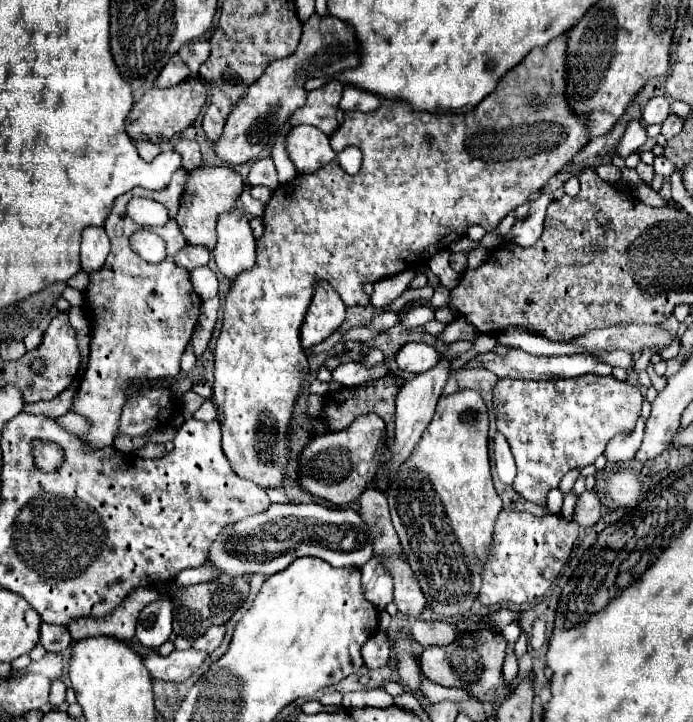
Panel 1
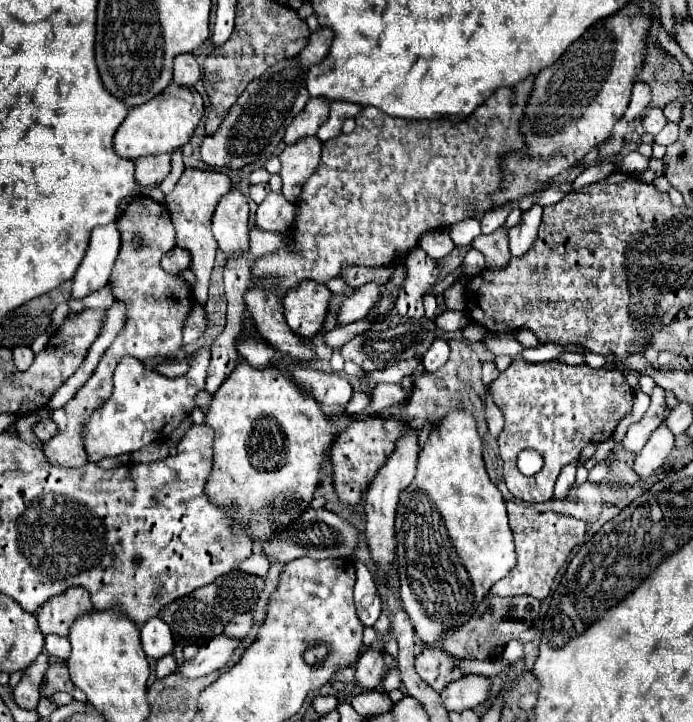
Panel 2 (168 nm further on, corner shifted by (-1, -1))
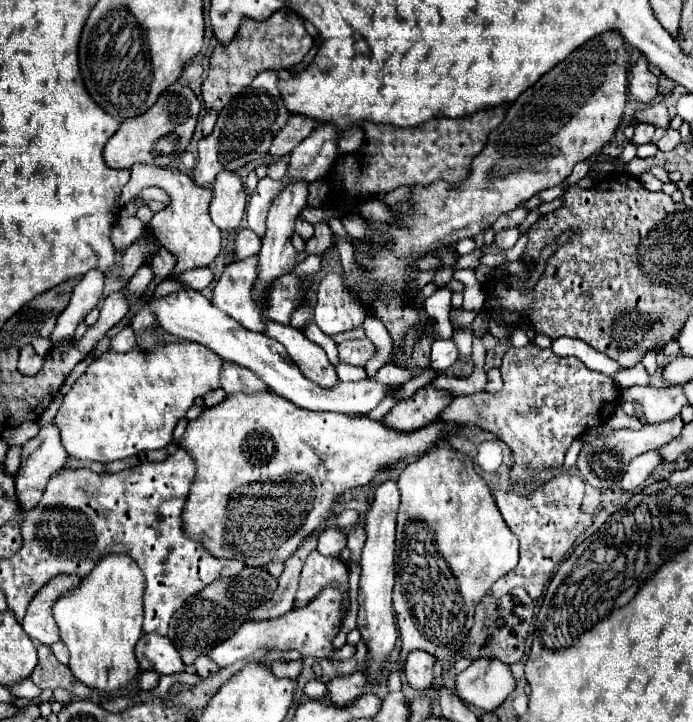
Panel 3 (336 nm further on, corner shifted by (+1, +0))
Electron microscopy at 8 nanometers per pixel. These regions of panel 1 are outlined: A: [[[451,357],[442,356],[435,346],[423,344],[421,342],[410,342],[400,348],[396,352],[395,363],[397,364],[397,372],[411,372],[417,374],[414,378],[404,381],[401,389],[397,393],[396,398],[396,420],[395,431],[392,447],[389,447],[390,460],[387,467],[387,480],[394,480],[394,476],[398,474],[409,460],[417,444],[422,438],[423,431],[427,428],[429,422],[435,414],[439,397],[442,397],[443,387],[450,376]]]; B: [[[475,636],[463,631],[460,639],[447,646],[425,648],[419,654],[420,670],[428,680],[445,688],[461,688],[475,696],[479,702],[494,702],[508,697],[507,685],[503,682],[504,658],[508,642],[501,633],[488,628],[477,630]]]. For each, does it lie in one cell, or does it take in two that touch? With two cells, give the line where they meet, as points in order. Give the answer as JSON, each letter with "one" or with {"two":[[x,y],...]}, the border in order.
{"A":{"two":[[443,356],[432,367],[417,374]]},"B":"one"}

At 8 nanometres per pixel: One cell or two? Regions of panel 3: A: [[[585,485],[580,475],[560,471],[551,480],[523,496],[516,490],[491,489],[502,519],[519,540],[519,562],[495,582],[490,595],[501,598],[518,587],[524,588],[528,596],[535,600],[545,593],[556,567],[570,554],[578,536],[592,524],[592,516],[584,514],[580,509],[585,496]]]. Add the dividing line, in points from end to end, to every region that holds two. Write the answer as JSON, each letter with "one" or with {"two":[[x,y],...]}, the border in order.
{"A":"one"}

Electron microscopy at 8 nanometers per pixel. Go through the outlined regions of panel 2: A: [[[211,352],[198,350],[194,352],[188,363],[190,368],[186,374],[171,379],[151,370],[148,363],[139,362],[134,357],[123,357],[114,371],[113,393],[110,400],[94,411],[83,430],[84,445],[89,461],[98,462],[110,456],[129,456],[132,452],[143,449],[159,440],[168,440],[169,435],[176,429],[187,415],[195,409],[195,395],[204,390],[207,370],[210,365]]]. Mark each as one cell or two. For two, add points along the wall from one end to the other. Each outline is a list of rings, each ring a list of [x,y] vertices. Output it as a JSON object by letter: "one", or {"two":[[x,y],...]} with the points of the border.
{"A":"one"}

